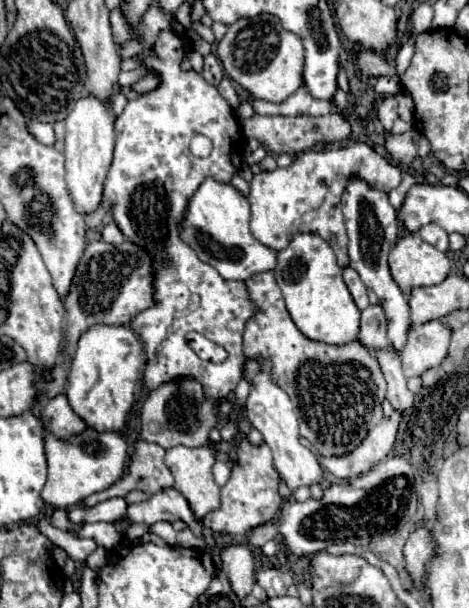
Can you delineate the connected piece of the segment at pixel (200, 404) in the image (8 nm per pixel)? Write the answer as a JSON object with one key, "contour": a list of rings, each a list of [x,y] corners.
{"contour":[[[180,376],[176,380],[170,380],[166,384],[160,384],[156,390],[152,390],[142,406],[140,414],[142,424],[142,438],[154,444],[160,444],[162,448],[172,446],[206,446],[208,434],[216,426],[216,410],[214,404],[206,398],[202,384],[190,376]]]}

